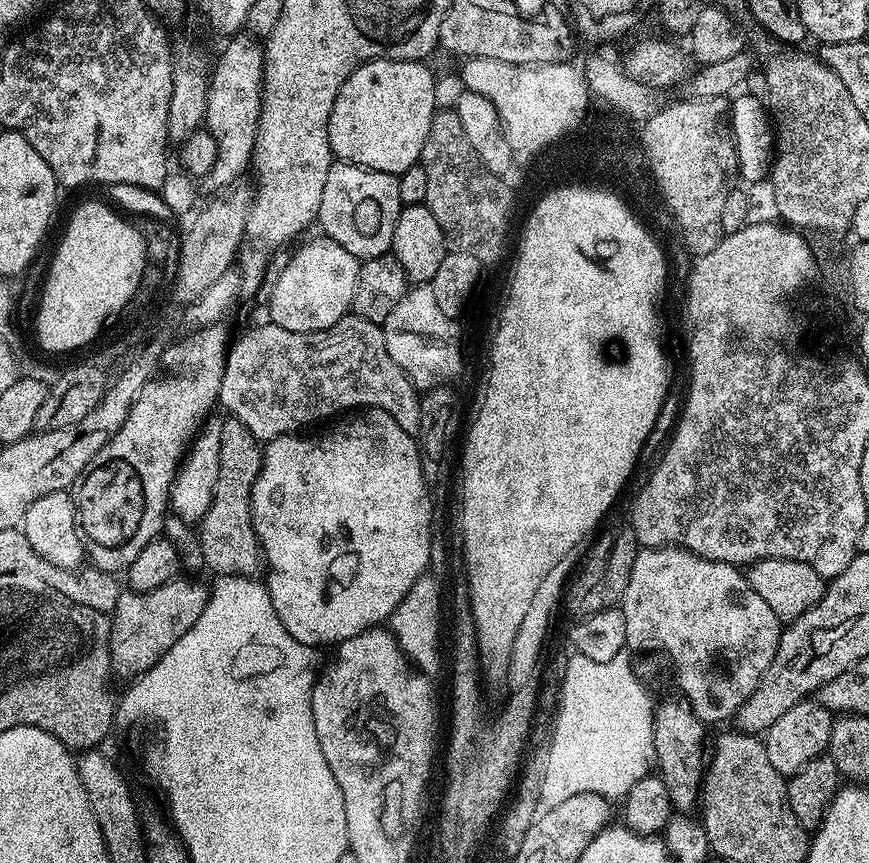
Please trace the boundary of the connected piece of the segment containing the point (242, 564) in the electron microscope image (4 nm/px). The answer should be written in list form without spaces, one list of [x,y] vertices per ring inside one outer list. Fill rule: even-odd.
[[[231,418],[222,423],[222,458],[218,458],[218,486],[214,486],[214,502],[198,525],[200,556],[220,576],[255,577],[265,557],[259,537],[252,525],[252,491],[262,463],[261,445]]]

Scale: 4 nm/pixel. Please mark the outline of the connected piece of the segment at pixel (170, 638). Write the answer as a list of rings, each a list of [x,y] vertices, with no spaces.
[[[173,578],[162,586],[149,592],[121,591],[116,609],[112,615],[112,633],[110,634],[110,650],[112,651],[112,671],[117,677],[136,678],[149,672],[198,622],[202,610],[208,604],[209,585],[200,580],[180,580]]]

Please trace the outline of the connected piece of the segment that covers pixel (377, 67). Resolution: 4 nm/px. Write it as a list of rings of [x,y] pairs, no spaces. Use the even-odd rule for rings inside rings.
[[[372,60],[368,64],[362,65],[338,90],[338,98],[334,98],[334,110],[330,110],[330,126],[328,127],[328,137],[332,147],[332,155],[337,161],[346,164],[357,164],[363,168],[373,168],[379,172],[385,172],[391,176],[399,176],[401,172],[410,170],[410,166],[420,163],[422,146],[426,146],[426,134],[430,134],[430,122],[436,117],[438,105],[436,105],[436,80],[432,77],[432,72],[428,69],[427,63],[419,60]]]

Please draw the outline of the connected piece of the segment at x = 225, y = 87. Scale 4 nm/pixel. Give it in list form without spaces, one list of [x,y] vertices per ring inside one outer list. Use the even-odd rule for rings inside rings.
[[[237,34],[227,41],[220,52],[220,58],[210,72],[206,110],[203,127],[214,134],[218,142],[218,158],[214,170],[203,177],[202,184],[212,190],[227,190],[237,183],[244,171],[249,171],[252,151],[258,134],[258,118],[262,110],[264,93],[264,47],[257,37],[251,34]]]

